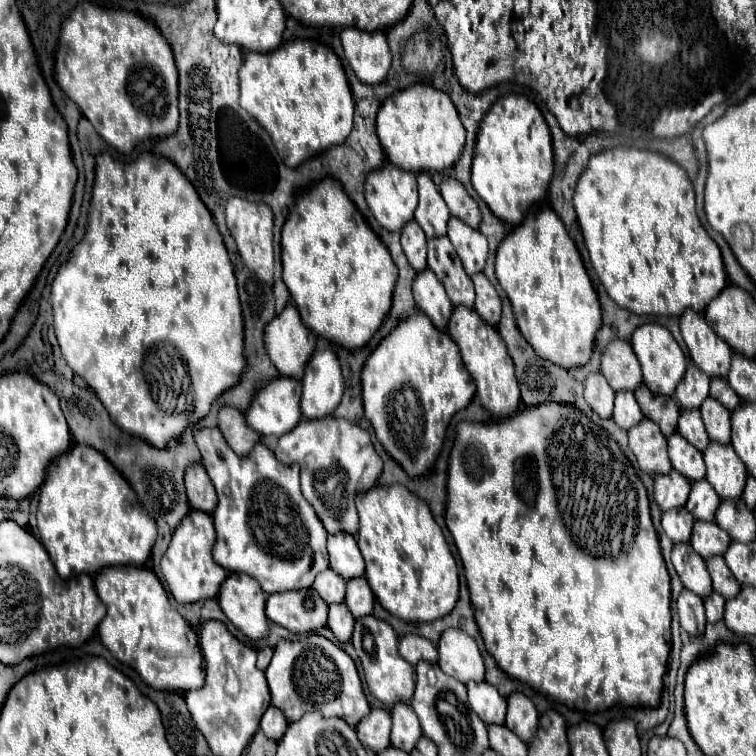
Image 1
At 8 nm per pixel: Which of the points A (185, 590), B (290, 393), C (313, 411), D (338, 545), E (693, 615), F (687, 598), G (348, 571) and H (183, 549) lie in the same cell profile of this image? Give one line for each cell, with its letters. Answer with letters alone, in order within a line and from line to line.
A H
B
C
D G
E F

